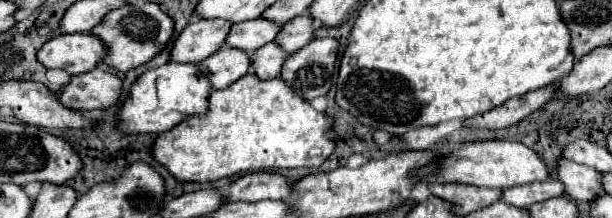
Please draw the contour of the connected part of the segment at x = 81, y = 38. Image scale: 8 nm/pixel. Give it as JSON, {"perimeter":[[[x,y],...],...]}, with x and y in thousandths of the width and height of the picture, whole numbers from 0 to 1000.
{"perimeter":[[[100,156],[83,174],[64,229],[64,284],[74,312],[100,312],[113,339],[152,321],[175,257],[175,211],[155,156]]]}

